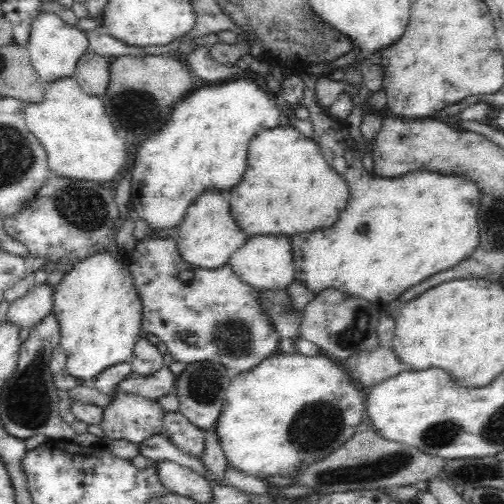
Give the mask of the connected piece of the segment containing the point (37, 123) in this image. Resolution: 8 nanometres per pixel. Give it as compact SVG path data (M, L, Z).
M75 79L48 86L42 105L26 105L25 122L45 150L52 176L86 182L110 182L120 178L126 146L118 137L102 102L82 91Z

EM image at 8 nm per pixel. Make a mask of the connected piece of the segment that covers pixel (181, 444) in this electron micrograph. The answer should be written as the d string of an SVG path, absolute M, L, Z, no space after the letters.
M160 407L161 433L184 456L202 462L206 452L206 432L194 426L180 411Z

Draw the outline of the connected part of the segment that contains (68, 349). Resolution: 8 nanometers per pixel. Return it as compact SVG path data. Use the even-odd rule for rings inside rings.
M107 252L87 257L68 271L58 284L52 311L60 321L62 339L59 346L66 353L64 372L68 376L74 376L74 380L80 386L92 387L104 370L129 361L133 356L134 346L141 340L142 305L139 304L139 298L129 275L128 263L125 259L120 261L113 258Z

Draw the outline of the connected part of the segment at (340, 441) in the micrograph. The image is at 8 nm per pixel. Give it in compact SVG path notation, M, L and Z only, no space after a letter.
M281 352L270 356L270 358L266 358L266 360L264 360L258 368L252 370L252 372L235 376L235 378L231 380L230 386L228 386L220 418L218 418L216 428L213 430L216 442L222 449L226 462L228 466L230 466L230 470L236 470L238 474L242 474L242 476L246 476L246 478L254 478L254 480L262 480L262 482L270 484L270 482L274 482L274 478L296 478L296 476L299 476L304 470L308 470L310 466L328 460L334 452L340 450L340 448L344 447L344 444L349 442L350 438L358 432L358 426L360 426L362 420L364 420L365 399L363 398L363 393L358 391L358 388L352 383L352 379L352 376L347 373L342 366L337 366L323 354L320 356L306 356L302 355L302 353L284 354Z

